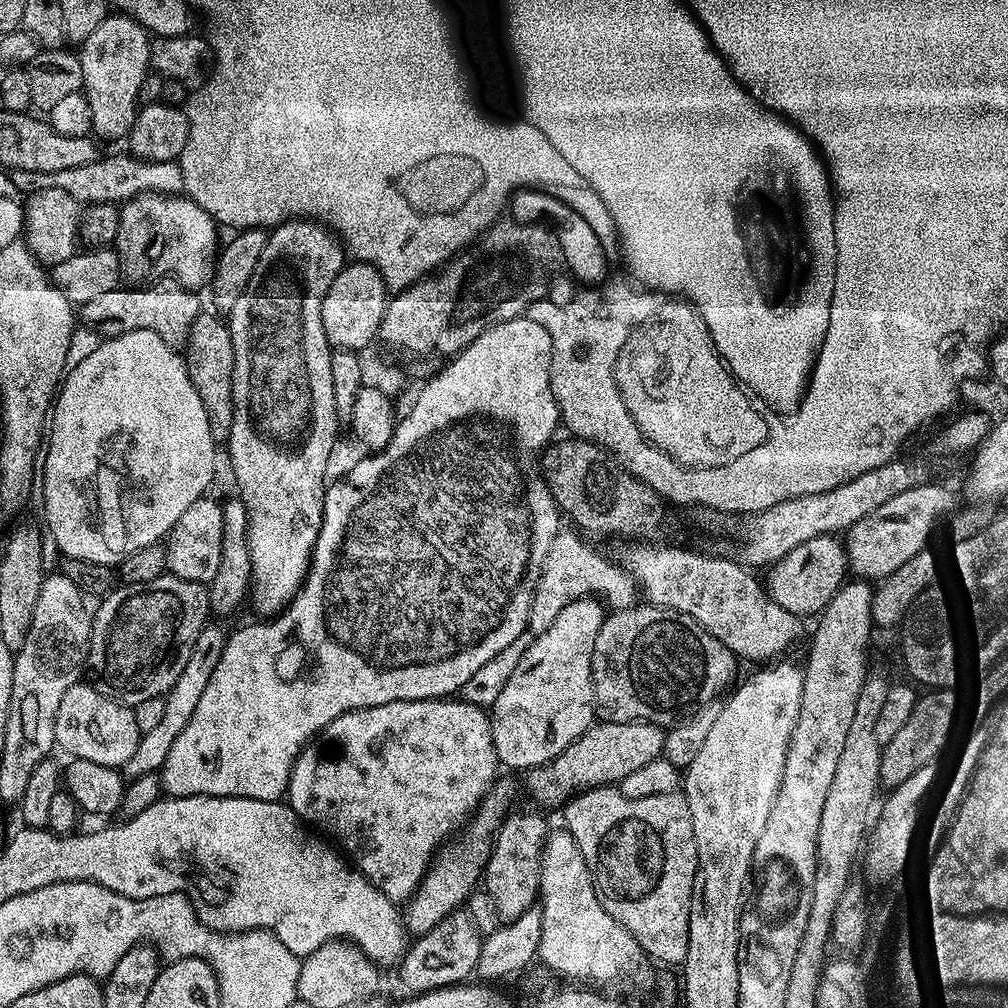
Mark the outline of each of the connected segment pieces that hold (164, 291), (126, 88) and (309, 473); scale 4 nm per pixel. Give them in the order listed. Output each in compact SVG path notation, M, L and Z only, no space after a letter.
M160 278L147 286L118 286L114 290L106 290L98 298L90 298L90 302L79 305L78 320L81 325L101 332L101 337L121 336L134 330L150 330L166 342L166 346L177 350L188 343L188 331L196 317L201 315L200 300L191 288L184 288L177 280Z
M108 14L98 28L79 45L78 55L84 83L82 91L90 102L92 132L101 141L123 141L132 129L141 103L140 91L144 84L146 88L150 76L152 45L149 33L130 16Z
M293 218L275 225L268 232L268 241L254 266L254 274L250 274L248 284L242 294L238 294L238 302L227 313L226 323L230 330L230 338L234 346L234 374L232 375L232 425L228 431L228 460L232 463L232 476L236 479L238 498L246 506L248 515L248 554L252 563L250 575L250 600L260 612L276 614L287 605L303 585L308 573L308 565L312 559L312 549L316 546L316 537L320 534L320 517L322 515L322 485L324 467L332 456L332 447L336 444L336 412L338 406L334 402L334 382L330 378L330 358L333 347L328 343L326 330L322 326L322 302L324 291L332 279L344 269L346 249L335 232L323 223L311 218Z

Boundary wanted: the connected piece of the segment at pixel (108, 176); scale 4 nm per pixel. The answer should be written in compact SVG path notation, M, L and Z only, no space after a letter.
M122 152L108 158L101 157L94 163L69 170L40 173L40 188L54 188L66 191L81 204L94 201L108 203L130 200L143 192L160 192L164 195L177 195L184 189L179 161L150 162Z

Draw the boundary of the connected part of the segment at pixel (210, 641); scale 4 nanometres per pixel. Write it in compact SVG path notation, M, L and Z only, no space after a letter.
M206 626L200 631L194 642L194 650L190 654L182 674L178 674L178 682L174 682L172 689L164 696L164 709L158 726L154 726L149 732L141 735L134 755L124 764L122 772L125 777L135 778L150 772L159 773L160 767L166 760L166 754L170 752L174 738L188 725L190 714L194 712L194 706L198 704L198 698L202 696L202 690L206 688L206 682L210 680L210 674L214 672L214 666L218 664L225 639L226 632L220 628Z

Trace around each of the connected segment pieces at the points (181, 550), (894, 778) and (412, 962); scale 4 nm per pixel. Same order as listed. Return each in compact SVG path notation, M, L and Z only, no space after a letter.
M211 495L199 496L182 516L169 529L164 549L164 563L171 575L183 580L197 580L207 585L218 572L218 562L222 556L222 530L224 529L224 506L218 499L211 500Z
M928 690L917 699L914 714L910 714L906 726L902 726L902 730L898 730L898 734L894 734L894 738L883 745L880 774L885 785L901 784L914 770L937 759L935 756L947 744L952 723L956 720L956 695L952 690Z
M464 910L443 916L431 930L411 941L398 964L401 982L409 988L409 993L417 994L467 981L471 977L468 975L477 971L481 939L481 933L476 933L471 918Z

